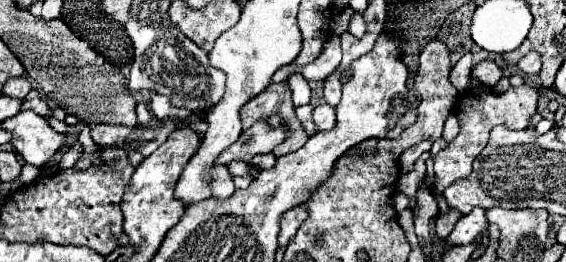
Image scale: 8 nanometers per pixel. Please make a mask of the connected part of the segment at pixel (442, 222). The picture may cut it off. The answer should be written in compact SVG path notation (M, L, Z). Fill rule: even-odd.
M450 210L450 212L446 212L446 214L438 214L436 216L436 234L440 236L440 238L446 238L448 234L450 234L450 230L454 228L454 224L458 222L458 218L460 218L462 214L458 214L458 210Z

